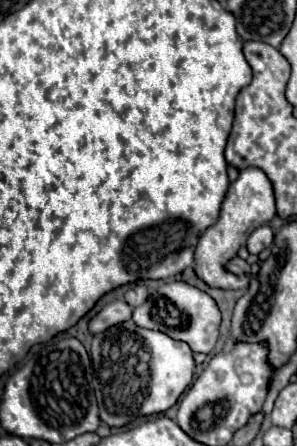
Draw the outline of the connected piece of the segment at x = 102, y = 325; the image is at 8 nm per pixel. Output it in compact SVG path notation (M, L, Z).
M112 301L108 305L104 305L90 321L88 321L88 329L90 333L102 333L104 329L118 325L122 321L128 321L132 317L132 307L126 301Z

